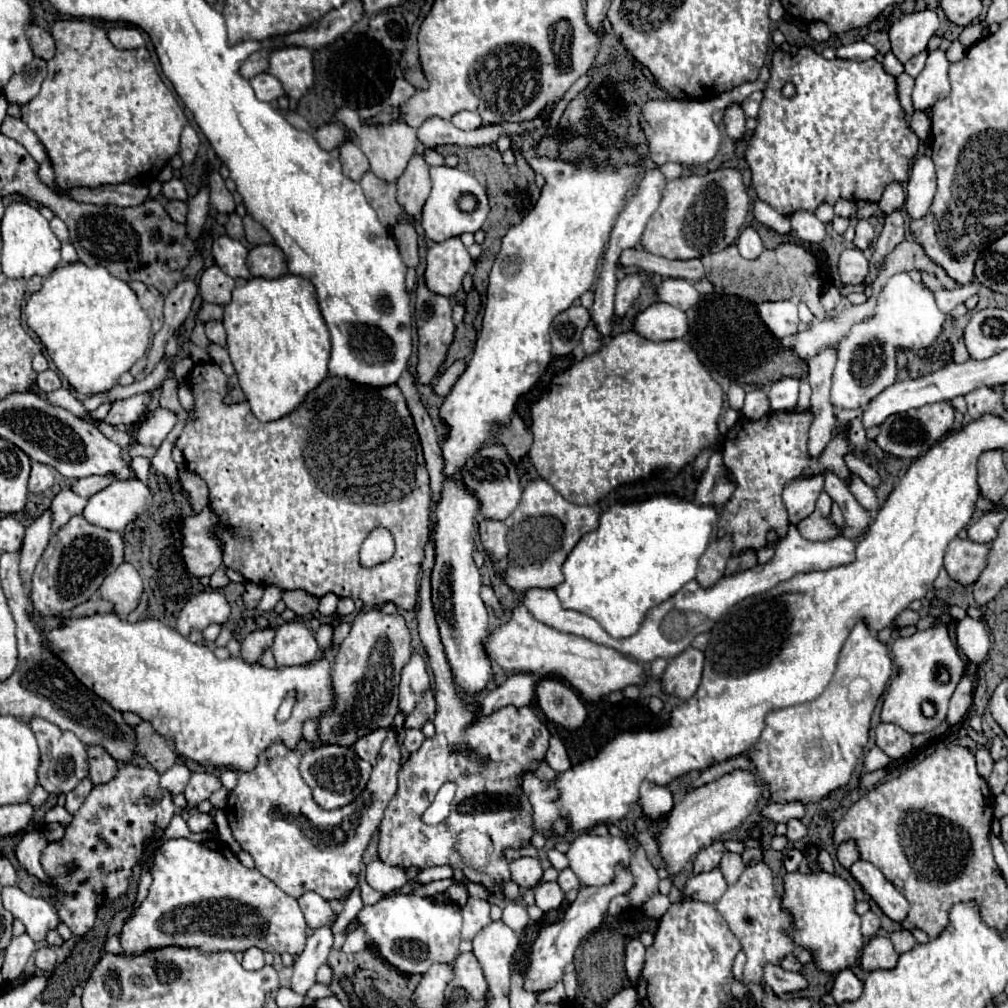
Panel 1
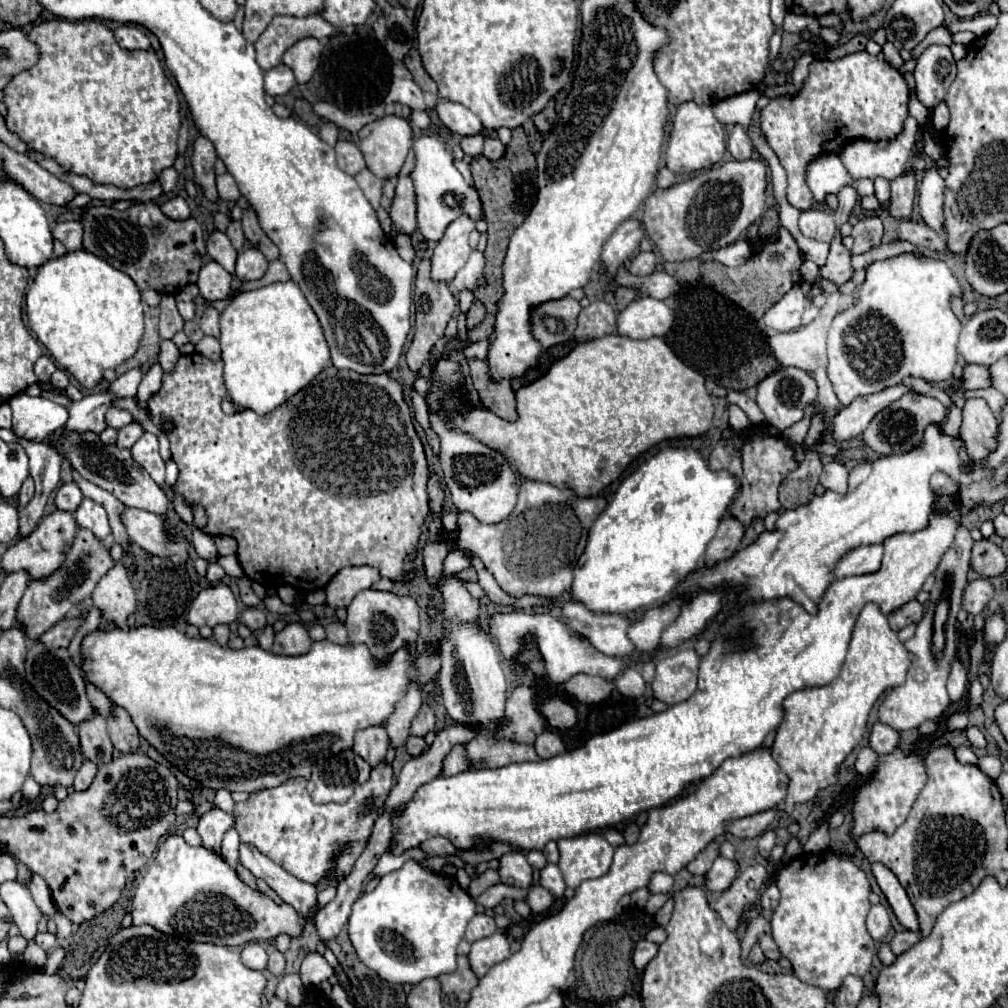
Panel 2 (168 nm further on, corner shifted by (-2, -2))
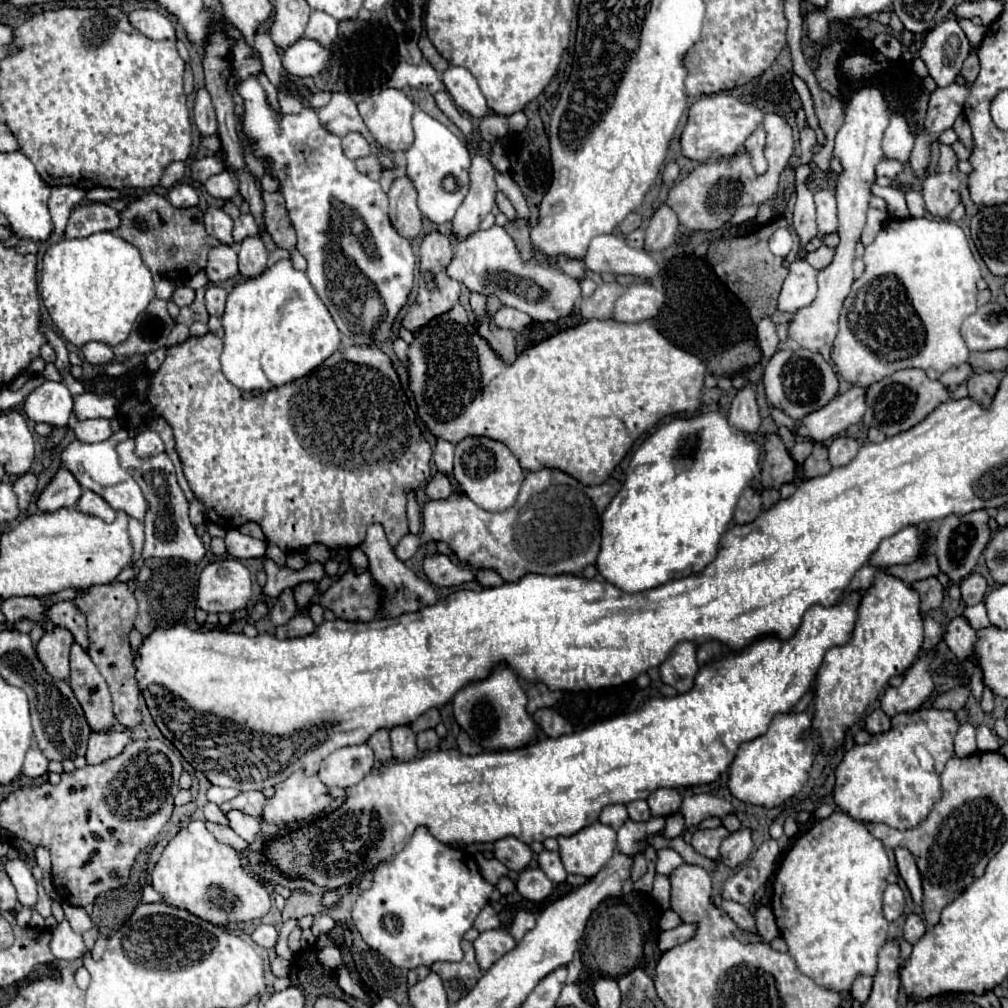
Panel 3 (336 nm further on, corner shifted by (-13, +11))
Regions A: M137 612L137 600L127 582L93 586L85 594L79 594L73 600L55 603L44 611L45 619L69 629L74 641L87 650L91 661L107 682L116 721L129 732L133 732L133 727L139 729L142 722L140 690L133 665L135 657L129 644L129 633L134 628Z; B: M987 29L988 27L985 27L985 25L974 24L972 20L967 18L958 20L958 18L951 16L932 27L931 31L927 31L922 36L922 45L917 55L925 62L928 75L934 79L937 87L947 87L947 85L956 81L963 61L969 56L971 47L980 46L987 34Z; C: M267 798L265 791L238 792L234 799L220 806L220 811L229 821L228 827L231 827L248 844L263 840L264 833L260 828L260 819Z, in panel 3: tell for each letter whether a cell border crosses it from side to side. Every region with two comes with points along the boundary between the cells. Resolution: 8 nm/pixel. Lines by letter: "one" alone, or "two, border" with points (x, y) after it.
A: two, border (72, 600), (85, 618), (87, 649)
B: two, border (958, 20), (960, 28), (972, 45)
C: two, border (223, 813), (230, 809), (238, 809), (246, 814), (260, 818)

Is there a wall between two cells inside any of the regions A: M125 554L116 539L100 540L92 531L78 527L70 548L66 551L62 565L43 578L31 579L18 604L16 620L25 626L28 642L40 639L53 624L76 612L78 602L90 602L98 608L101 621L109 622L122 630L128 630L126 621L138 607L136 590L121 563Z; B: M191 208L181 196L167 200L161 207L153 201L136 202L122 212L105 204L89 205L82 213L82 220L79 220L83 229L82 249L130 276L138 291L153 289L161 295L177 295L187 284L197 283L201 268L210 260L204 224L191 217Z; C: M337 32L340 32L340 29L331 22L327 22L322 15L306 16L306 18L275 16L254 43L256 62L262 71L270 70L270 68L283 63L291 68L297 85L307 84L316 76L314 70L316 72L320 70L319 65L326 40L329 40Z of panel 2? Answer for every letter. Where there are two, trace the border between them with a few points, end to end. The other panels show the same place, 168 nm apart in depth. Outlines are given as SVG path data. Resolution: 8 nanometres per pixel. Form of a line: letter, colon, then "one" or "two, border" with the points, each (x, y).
A: two, border (108, 542), (109, 552), (115, 563), (95, 584), (89, 600)
B: two, border (161, 207), (160, 210), (169, 218), (177, 220), (190, 217)
C: two, border (324, 42), (315, 37), (299, 39), (281, 56), (281, 62)

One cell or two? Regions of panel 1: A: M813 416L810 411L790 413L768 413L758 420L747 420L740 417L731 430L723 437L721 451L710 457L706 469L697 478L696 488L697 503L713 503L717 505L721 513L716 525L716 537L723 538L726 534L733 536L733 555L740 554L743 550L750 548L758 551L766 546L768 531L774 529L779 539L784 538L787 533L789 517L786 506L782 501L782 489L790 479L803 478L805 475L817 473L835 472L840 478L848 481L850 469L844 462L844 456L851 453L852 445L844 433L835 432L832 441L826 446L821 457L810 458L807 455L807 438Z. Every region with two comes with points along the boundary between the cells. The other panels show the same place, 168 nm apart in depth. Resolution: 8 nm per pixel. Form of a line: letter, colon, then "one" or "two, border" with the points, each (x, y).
A: two, border (721, 451), (722, 460), (731, 474), (735, 488), (720, 510)

